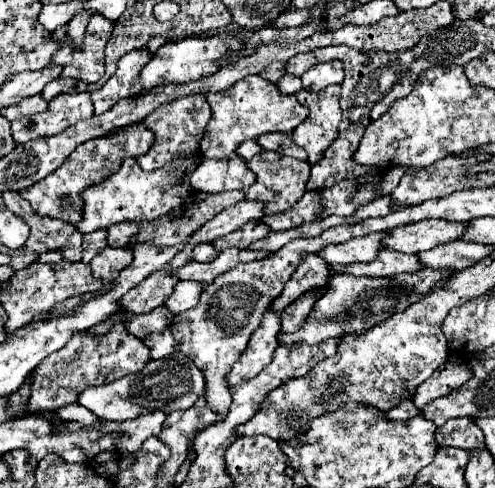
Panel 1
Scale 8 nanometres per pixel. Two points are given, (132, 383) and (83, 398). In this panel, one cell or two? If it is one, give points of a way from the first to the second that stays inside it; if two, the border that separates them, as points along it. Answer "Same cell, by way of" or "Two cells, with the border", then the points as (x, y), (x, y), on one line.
Same cell, by way of (123, 384)

